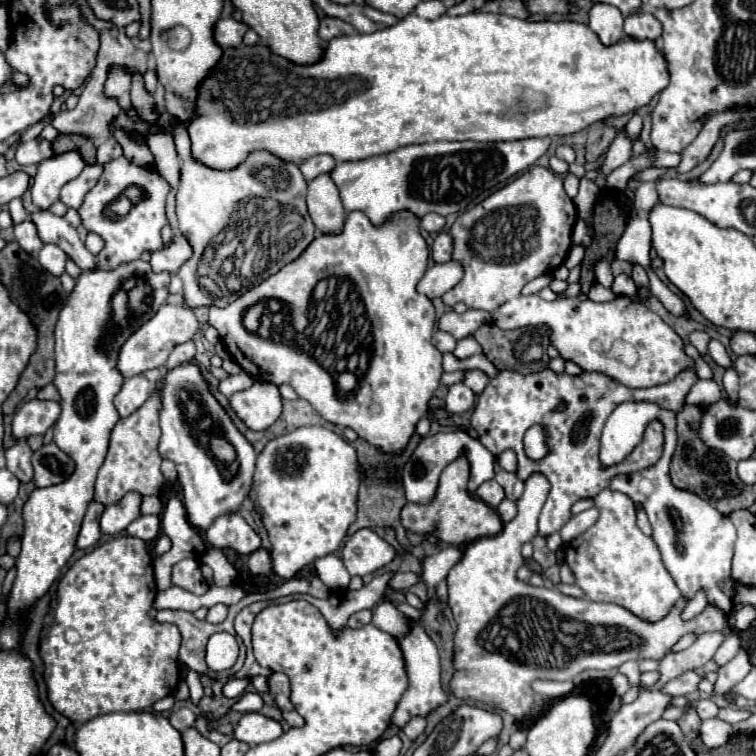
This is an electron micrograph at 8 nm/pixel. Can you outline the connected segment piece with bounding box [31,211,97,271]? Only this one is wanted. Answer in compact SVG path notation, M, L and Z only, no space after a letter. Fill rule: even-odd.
M41 211L41 213L33 213L31 221L37 225L37 233L43 243L59 245L83 271L97 267L93 253L87 251L77 231L63 217L53 215L51 211Z

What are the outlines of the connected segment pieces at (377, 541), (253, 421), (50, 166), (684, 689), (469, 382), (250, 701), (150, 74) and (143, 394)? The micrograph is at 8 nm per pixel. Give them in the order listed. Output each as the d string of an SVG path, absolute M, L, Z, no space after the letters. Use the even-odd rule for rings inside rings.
M359 529L353 533L341 549L341 559L349 575L369 575L391 563L397 557L395 547L381 539L371 529Z
M255 381L251 389L231 395L231 407L249 429L265 431L281 415L283 397L277 385Z
M67 151L47 161L41 161L37 175L33 177L33 187L31 187L33 203L41 209L49 209L51 203L59 199L61 187L67 181L79 177L85 165L87 163L79 151Z
M687 671L687 673L683 673L681 677L669 681L669 683L665 685L665 691L667 691L669 695L675 695L675 697L687 695L687 693L697 691L701 679L703 679L703 677L701 677L697 671Z
M479 369L467 371L467 373L465 373L465 379L463 379L463 383L465 383L475 395L483 393L483 389L487 387L487 381L489 381L489 377L487 377L483 371L479 371Z
M249 692L242 695L232 706L233 711L238 711L242 713L248 712L259 712L264 702L261 696L255 692Z
M149 69L149 71L143 75L143 79L145 79L145 89L147 89L157 101L161 101L161 99L163 99L163 89L161 89L161 85L159 85L159 81L157 81L155 71Z
M135 375L125 379L121 391L115 397L115 409L121 417L129 417L133 411L137 411L151 393L151 383L143 375Z

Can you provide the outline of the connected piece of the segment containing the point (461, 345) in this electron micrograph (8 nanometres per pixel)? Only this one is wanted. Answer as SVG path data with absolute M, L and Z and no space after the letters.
M465 337L465 339L457 341L457 347L453 351L453 355L459 357L459 359L469 357L469 355L475 355L475 353L483 353L483 349L479 349L479 343L475 343L473 337Z

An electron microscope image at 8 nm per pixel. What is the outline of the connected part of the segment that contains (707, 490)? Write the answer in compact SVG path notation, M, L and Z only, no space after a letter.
M685 405L677 413L677 435L679 443L671 461L671 479L679 489L693 491L701 499L705 499L709 505L713 505L723 515L729 515L737 509L749 509L749 495L741 481L731 481L737 473L727 473L727 455L719 453L719 449L707 449L703 441L699 441L699 433L695 433L699 421L703 417L703 411L695 405Z

